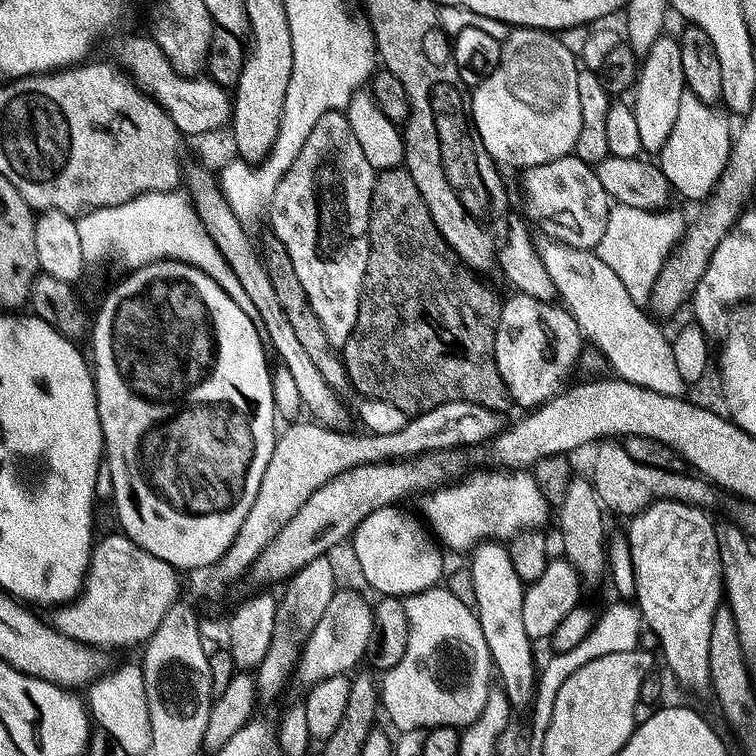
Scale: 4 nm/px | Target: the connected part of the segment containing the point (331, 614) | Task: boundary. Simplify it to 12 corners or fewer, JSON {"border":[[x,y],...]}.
{"border":[[338,588],[301,645],[309,688],[367,655],[372,604]]}

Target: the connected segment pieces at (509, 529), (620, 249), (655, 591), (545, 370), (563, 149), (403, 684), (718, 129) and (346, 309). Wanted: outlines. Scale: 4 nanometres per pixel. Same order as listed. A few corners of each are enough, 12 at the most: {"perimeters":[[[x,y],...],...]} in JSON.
{"perimeters":[[[529,471],[463,477],[421,497],[444,546],[468,552],[549,523]],[[613,203],[594,249],[647,305],[686,220]],[[657,500],[626,537],[640,619],[692,692],[710,682],[724,568],[713,518]],[[512,294],[494,362],[509,401],[535,410],[582,355],[567,307]],[[515,28],[471,93],[497,165],[567,156],[578,142],[577,56]],[[447,586],[404,600],[380,698],[400,732],[480,717],[494,665]],[[684,91],[658,167],[707,201],[732,152],[719,107]],[[343,111],[266,209],[326,338],[358,318],[376,172]]]}

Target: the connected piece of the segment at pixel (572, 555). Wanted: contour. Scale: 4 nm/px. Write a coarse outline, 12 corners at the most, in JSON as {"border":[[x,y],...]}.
{"border":[[573,475],[554,524],[581,581],[606,576],[606,509]]}

